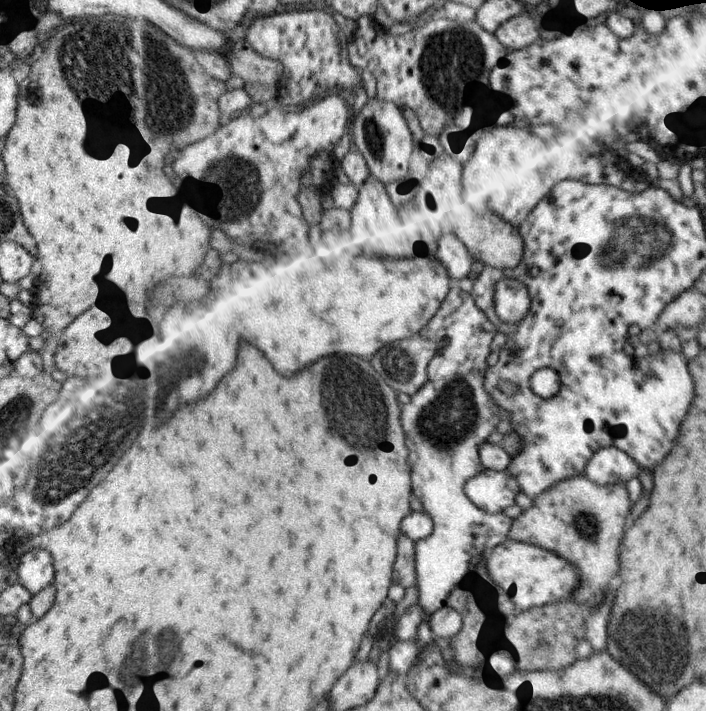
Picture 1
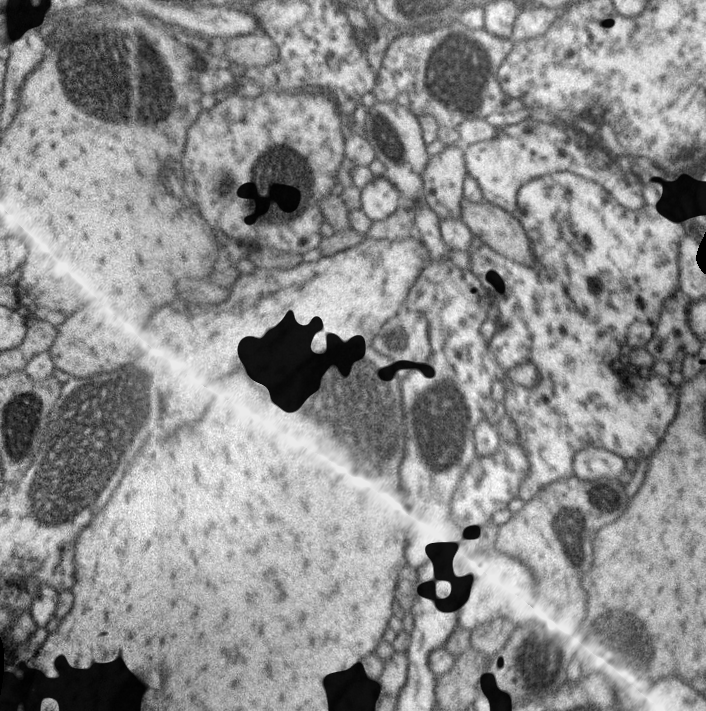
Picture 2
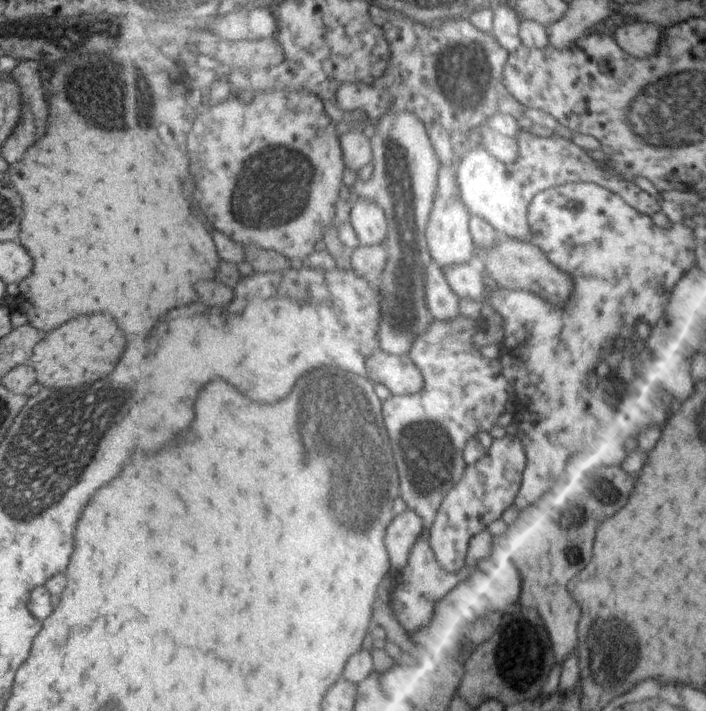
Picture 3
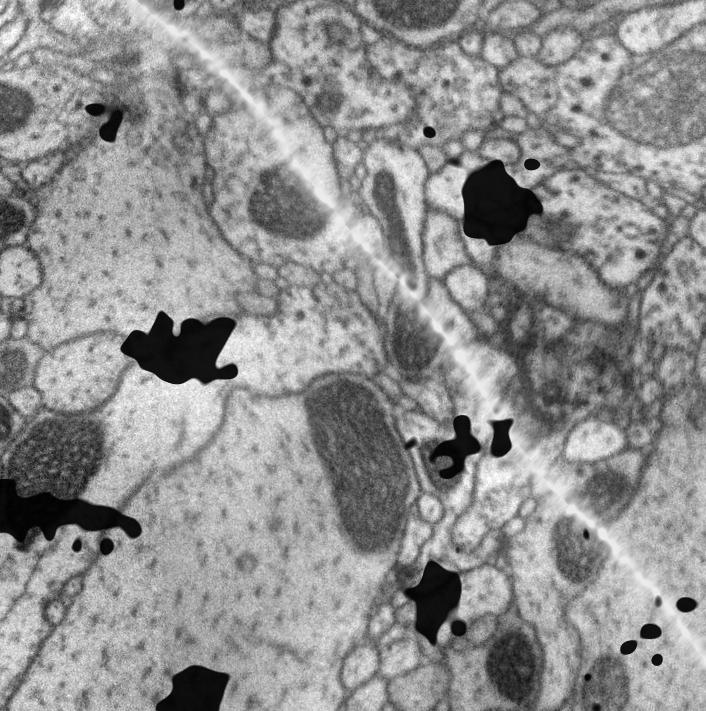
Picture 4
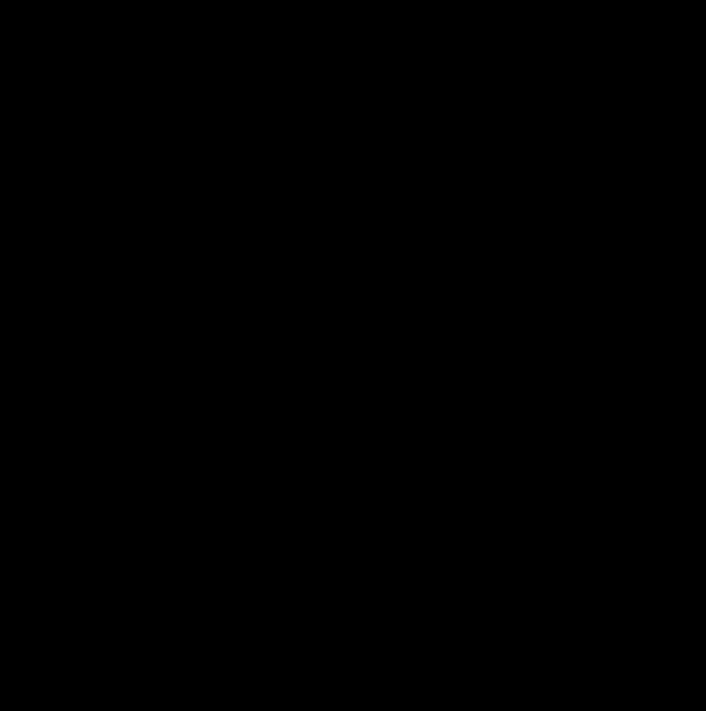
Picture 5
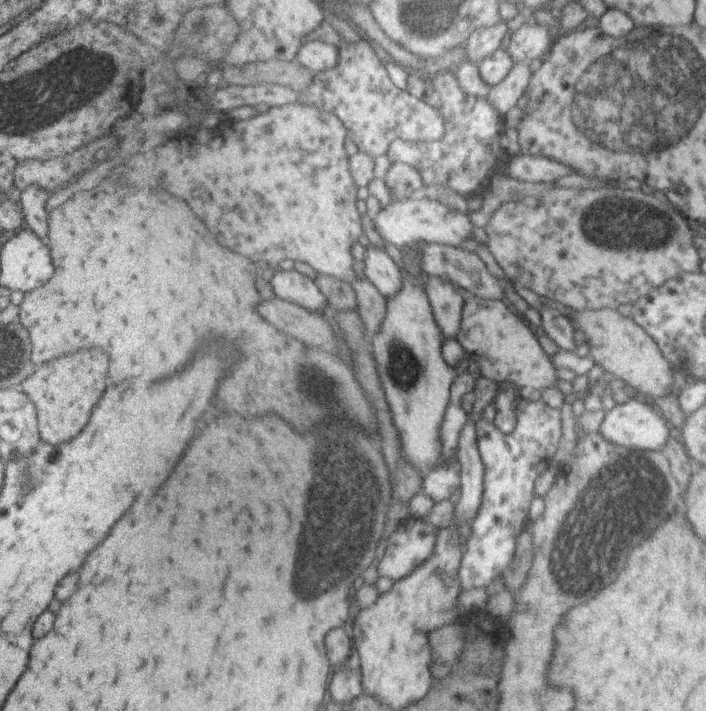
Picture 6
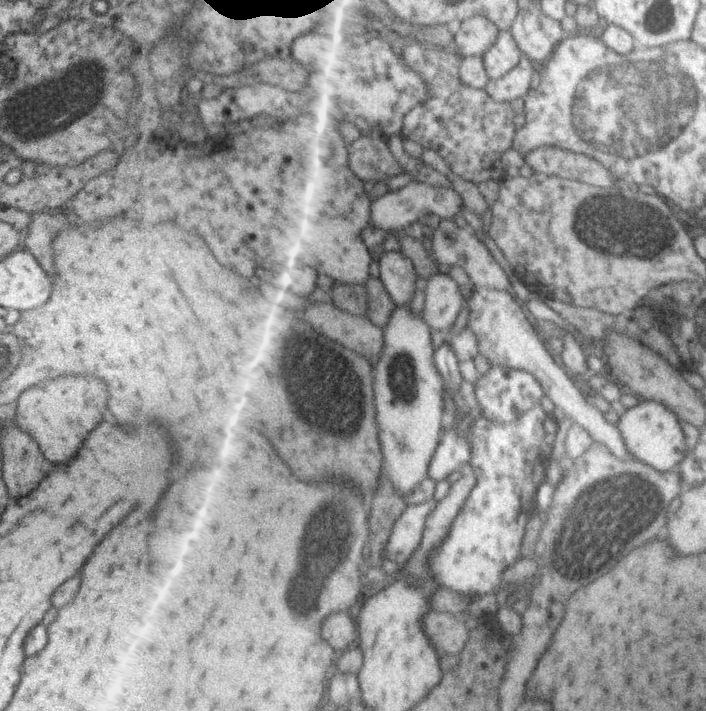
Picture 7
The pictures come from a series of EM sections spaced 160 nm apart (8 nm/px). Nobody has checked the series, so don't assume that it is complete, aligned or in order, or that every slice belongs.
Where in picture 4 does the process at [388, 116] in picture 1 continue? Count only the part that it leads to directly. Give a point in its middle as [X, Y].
[418, 330]

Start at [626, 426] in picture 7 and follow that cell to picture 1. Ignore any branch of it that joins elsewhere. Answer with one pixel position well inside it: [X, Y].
[613, 466]

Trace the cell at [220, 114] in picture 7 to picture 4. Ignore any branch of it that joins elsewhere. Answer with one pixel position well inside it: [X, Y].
[307, 58]

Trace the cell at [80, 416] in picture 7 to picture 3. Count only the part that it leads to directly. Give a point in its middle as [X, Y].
[73, 354]

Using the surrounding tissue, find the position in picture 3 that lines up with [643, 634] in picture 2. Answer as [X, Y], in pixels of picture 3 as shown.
[642, 622]

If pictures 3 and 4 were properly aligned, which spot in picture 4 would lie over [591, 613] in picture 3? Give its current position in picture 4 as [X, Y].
[596, 631]

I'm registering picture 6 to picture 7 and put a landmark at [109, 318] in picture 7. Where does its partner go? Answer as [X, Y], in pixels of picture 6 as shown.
[114, 307]

